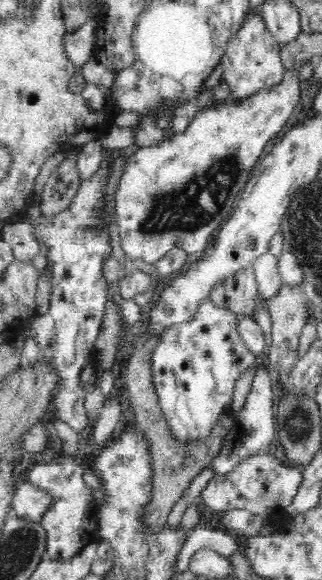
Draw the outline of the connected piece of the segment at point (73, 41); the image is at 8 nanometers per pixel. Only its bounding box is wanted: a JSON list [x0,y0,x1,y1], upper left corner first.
[62,18,96,68]

